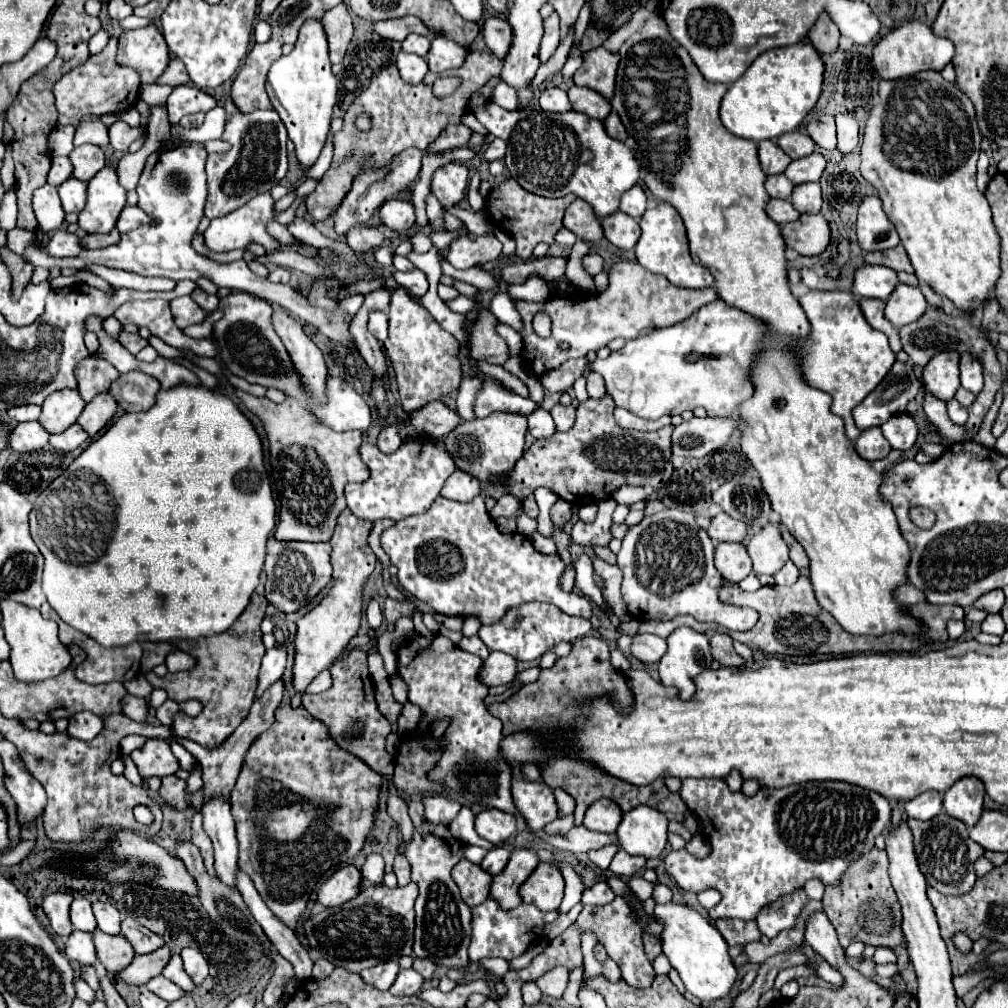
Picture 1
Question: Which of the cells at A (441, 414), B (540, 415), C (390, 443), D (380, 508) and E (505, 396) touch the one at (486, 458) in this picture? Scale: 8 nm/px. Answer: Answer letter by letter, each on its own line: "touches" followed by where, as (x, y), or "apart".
A: touches (452, 430)
B: touches (527, 423)
C: apart
D: touches (450, 454)
E: touches (502, 411)

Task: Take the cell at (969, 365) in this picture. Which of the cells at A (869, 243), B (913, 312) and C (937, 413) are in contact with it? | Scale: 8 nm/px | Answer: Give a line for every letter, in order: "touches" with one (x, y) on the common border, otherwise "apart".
A: apart
B: apart
C: apart

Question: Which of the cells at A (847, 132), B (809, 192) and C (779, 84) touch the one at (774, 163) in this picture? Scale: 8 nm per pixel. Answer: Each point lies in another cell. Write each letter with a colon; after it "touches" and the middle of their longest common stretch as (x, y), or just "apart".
A: apart
B: apart
C: touches (767, 139)

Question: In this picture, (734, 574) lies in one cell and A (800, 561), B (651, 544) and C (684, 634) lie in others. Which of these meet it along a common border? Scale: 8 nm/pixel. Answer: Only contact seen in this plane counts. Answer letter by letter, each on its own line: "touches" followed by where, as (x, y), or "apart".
A: apart
B: touches (715, 565)
C: apart

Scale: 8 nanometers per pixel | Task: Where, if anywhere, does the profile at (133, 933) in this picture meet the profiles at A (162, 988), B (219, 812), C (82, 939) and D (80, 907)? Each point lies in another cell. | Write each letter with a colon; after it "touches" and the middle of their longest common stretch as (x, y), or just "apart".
A: apart
B: apart
C: apart
D: apart

